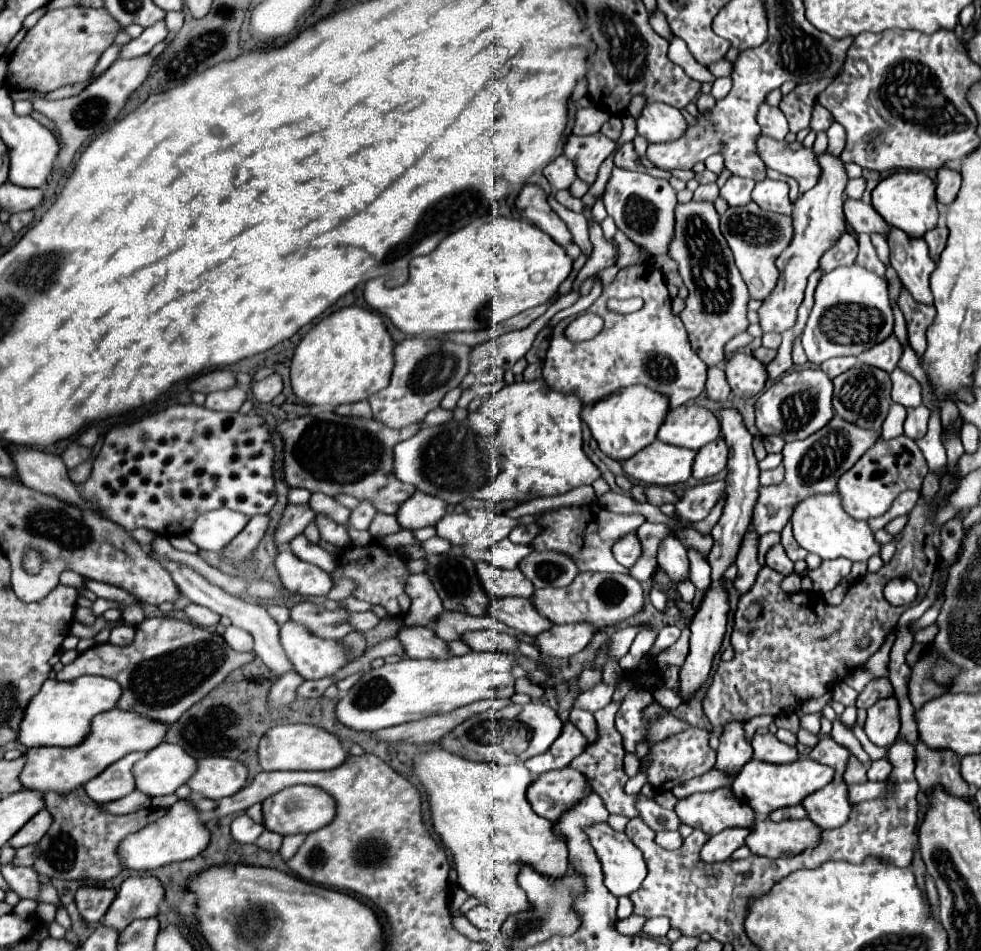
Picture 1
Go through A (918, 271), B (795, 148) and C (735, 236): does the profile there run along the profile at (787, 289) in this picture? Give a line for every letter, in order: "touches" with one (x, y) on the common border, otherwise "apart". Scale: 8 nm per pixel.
A: apart
B: touches (817, 178)
C: touches (778, 257)

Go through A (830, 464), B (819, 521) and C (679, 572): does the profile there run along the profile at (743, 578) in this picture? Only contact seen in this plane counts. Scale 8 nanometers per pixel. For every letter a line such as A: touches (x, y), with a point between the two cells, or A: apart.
A: touches (755, 530)
B: apart
C: apart

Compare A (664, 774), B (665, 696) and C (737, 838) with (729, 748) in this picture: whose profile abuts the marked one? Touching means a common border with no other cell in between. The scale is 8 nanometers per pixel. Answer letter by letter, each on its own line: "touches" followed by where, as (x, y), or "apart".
A: touches (715, 759)
B: apart
C: apart

